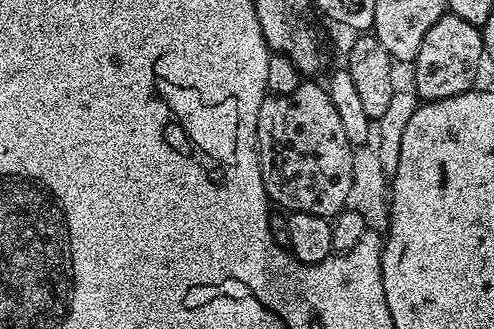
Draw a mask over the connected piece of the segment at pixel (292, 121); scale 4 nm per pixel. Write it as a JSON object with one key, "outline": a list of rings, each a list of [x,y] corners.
{"outline":[[[302,81],[296,91],[288,96],[267,96],[260,104],[256,119],[257,151],[260,158],[260,177],[270,201],[291,212],[315,214],[331,220],[345,210],[349,190],[353,186],[353,144],[343,133],[339,114],[331,103],[326,87]]]}

